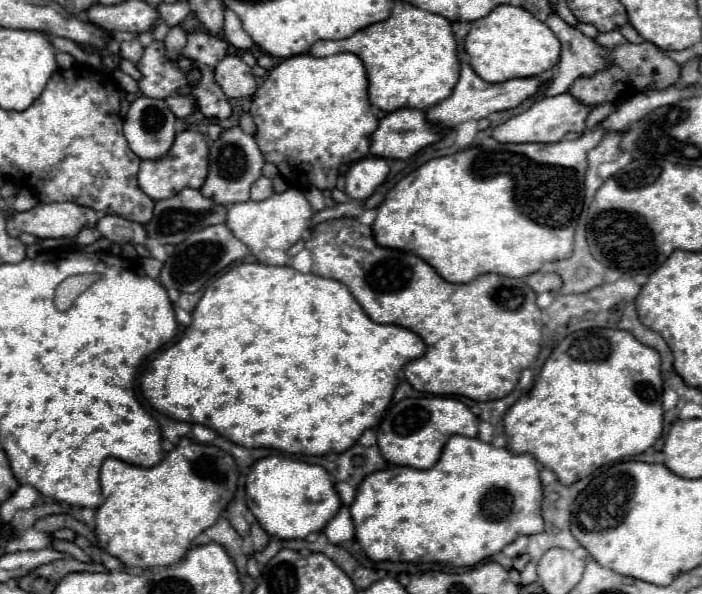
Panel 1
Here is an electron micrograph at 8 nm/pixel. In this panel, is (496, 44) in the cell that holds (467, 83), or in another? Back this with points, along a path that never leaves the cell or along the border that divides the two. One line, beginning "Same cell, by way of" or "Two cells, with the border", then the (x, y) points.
Two cells, with the border (467, 60), (469, 66), (472, 66), (472, 69), (484, 81), (488, 81), (488, 83), (503, 83), (515, 78), (539, 76)

